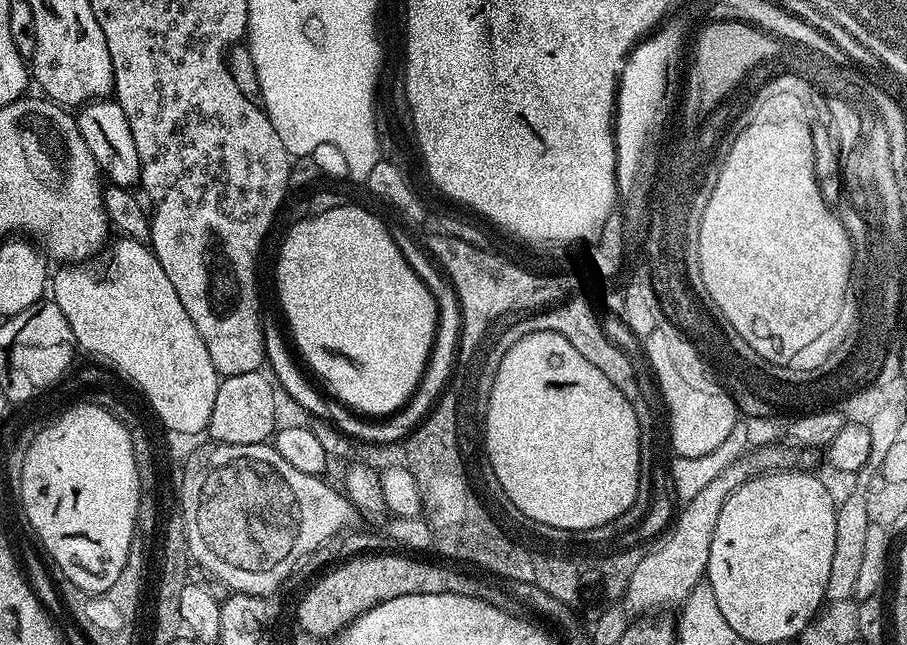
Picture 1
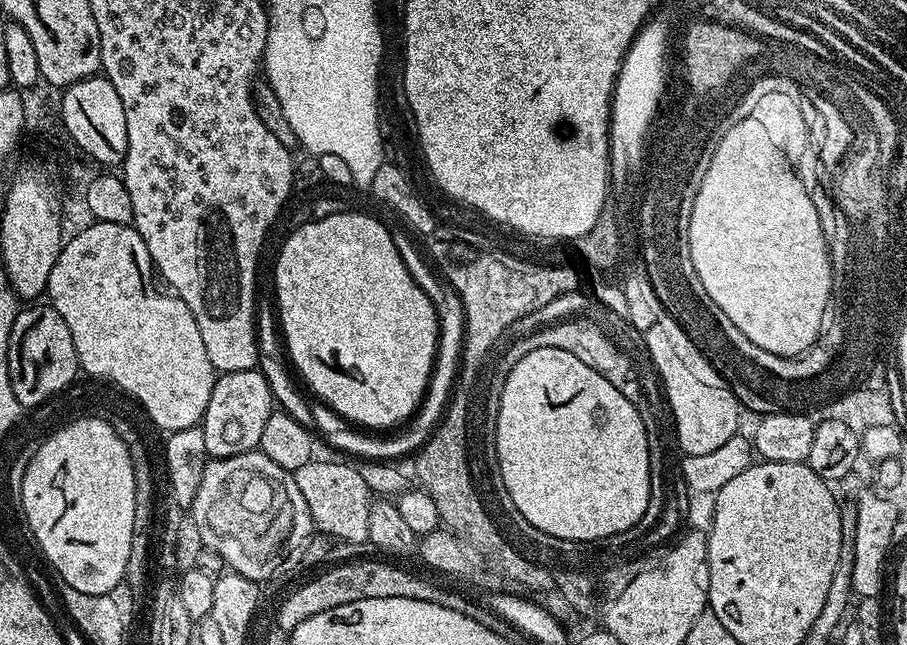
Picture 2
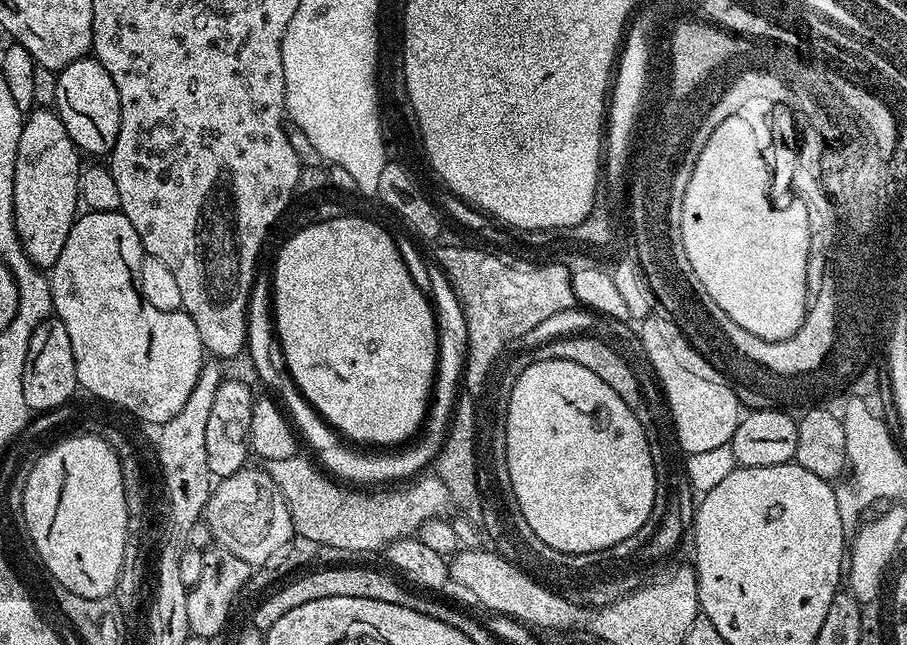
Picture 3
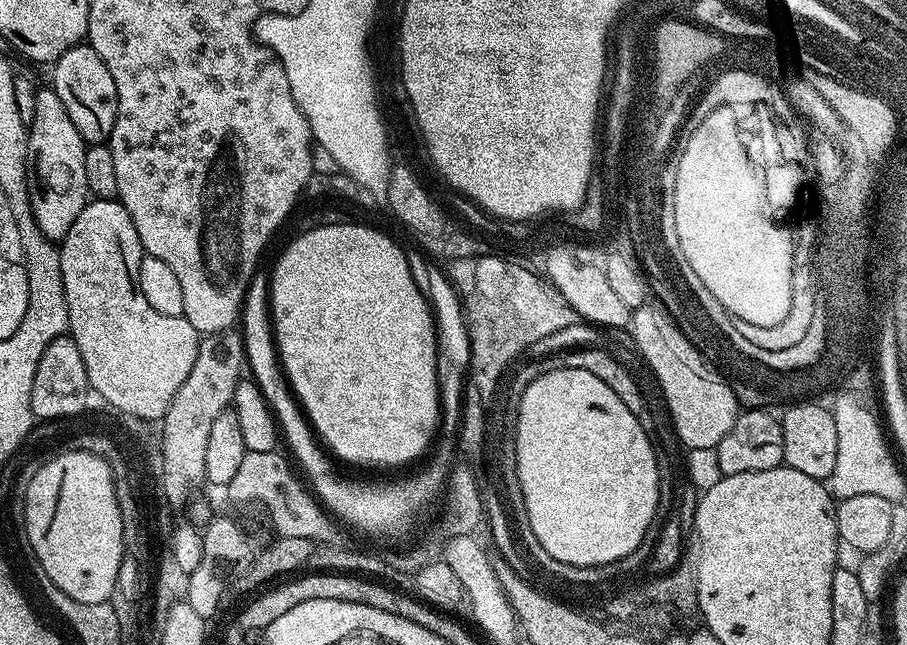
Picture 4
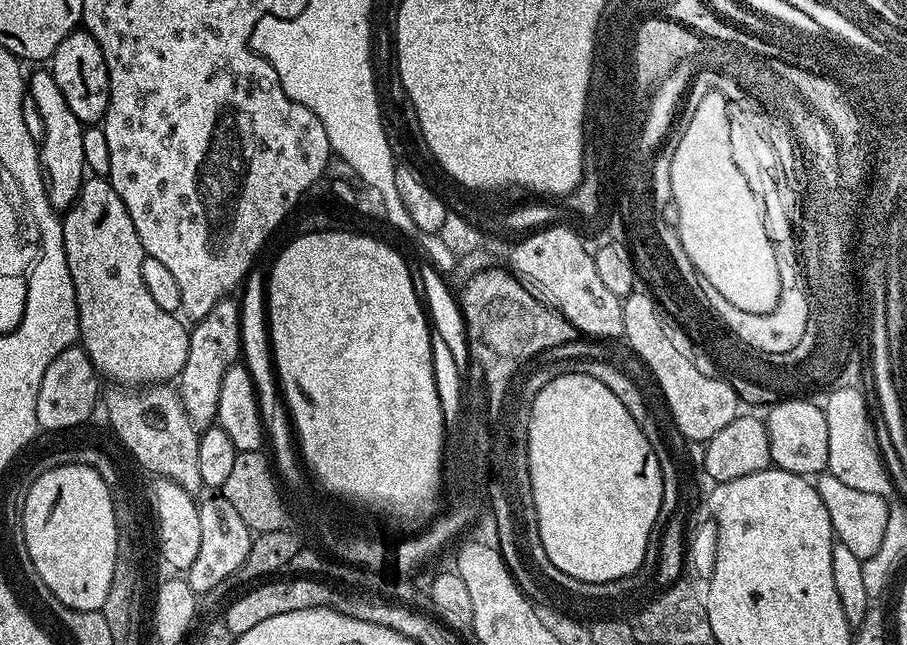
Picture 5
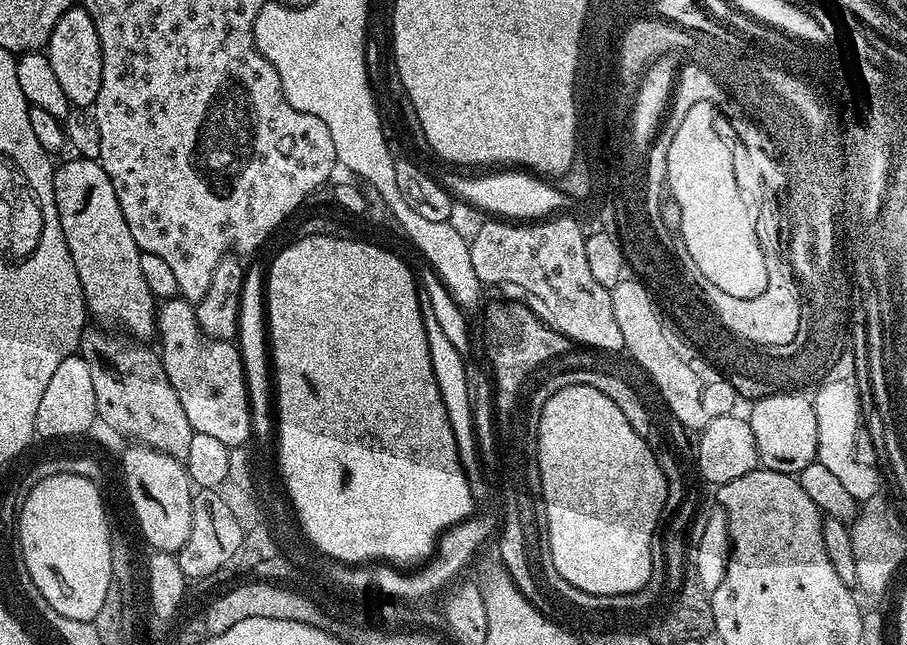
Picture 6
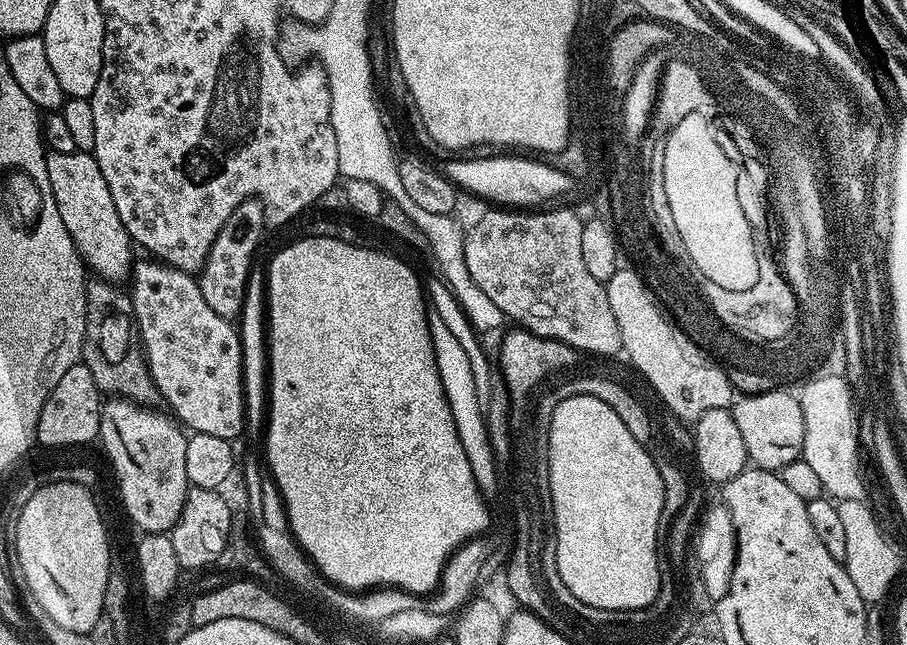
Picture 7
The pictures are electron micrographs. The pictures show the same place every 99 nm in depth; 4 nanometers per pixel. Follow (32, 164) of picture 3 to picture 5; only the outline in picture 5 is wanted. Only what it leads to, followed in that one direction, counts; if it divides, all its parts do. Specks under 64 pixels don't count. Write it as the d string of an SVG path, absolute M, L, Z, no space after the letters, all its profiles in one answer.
M51 71L36 72L26 80L26 95L34 98L38 114L42 117L44 137L38 141L40 150L40 173L44 179L44 189L50 206L57 210L67 210L76 202L76 195L86 179L84 155L82 154L82 134L85 125L74 118L74 110L66 103L58 82L54 82Z

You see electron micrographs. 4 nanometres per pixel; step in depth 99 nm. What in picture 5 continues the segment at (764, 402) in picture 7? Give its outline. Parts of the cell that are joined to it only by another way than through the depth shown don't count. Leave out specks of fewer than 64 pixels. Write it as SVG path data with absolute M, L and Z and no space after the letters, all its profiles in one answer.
M793 398L781 400L779 404L771 405L767 412L766 423L768 425L768 437L770 438L772 464L805 478L815 478L821 475L828 467L828 455L830 454L830 434L826 431L823 407L819 403L811 404L808 398Z

